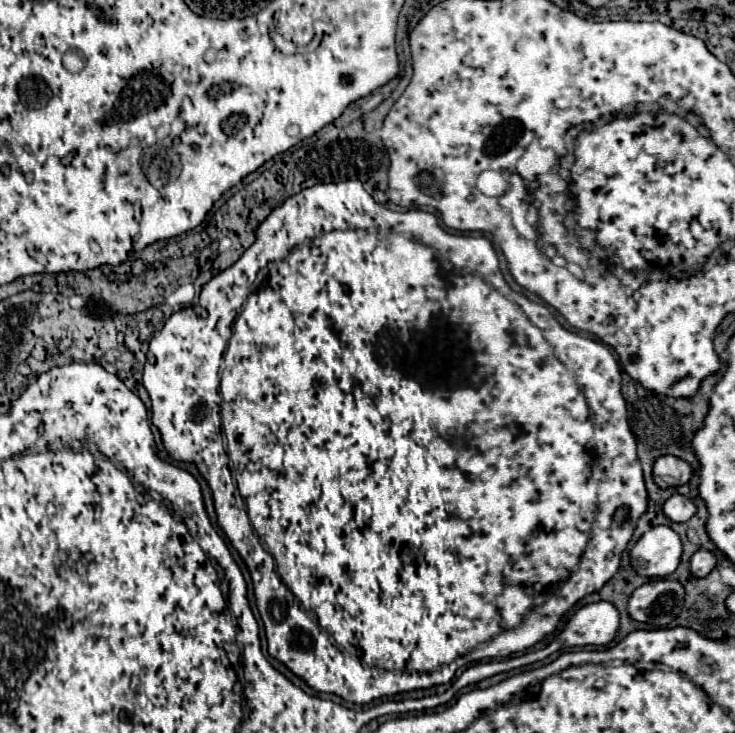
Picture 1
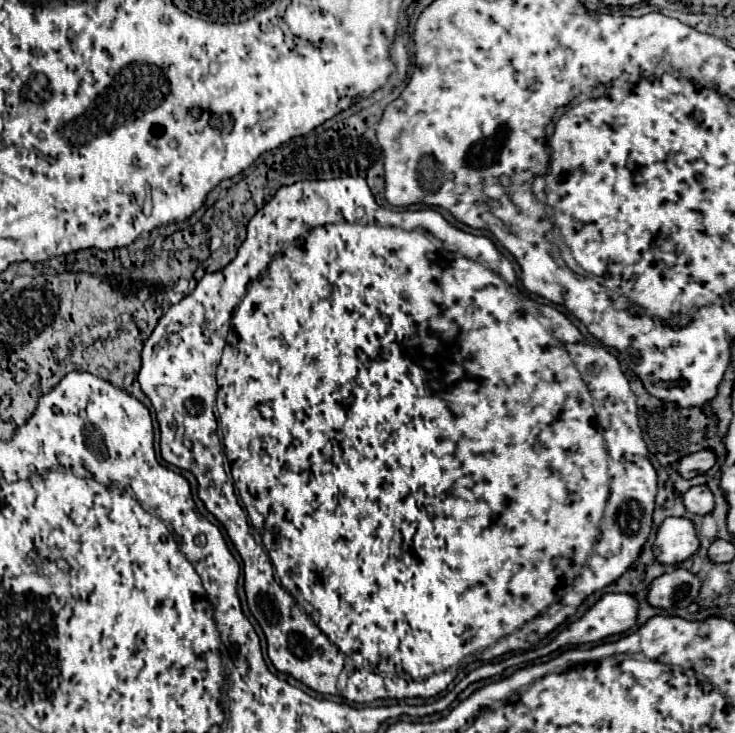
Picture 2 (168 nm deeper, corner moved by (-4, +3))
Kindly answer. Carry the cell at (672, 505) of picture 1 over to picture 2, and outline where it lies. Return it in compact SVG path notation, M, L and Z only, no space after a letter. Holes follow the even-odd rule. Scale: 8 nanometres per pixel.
M693 486L687 490L685 498L685 508L693 514L699 514L699 516L705 516L709 514L713 508L715 508L715 496L713 492L707 488L707 486Z

